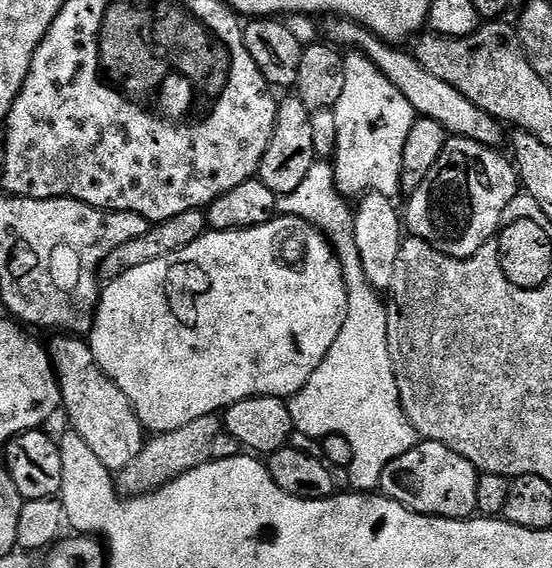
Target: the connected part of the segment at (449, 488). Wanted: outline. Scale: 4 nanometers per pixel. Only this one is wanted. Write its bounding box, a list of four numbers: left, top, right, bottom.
[380,440,479,520]

